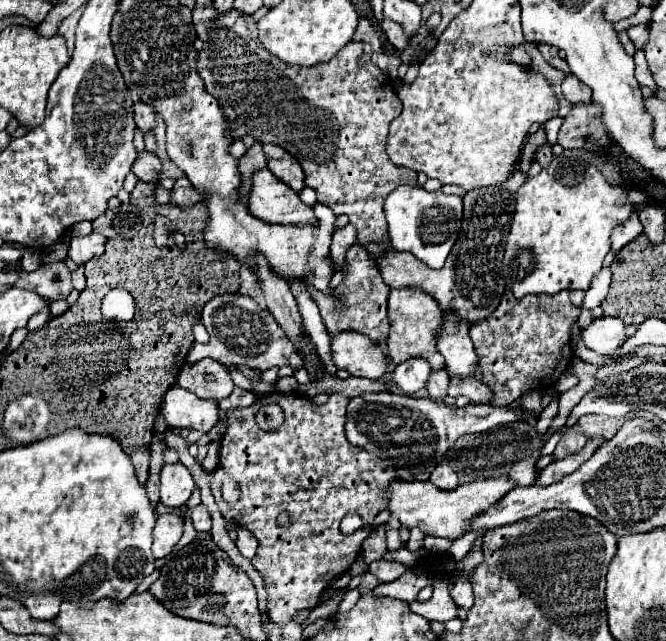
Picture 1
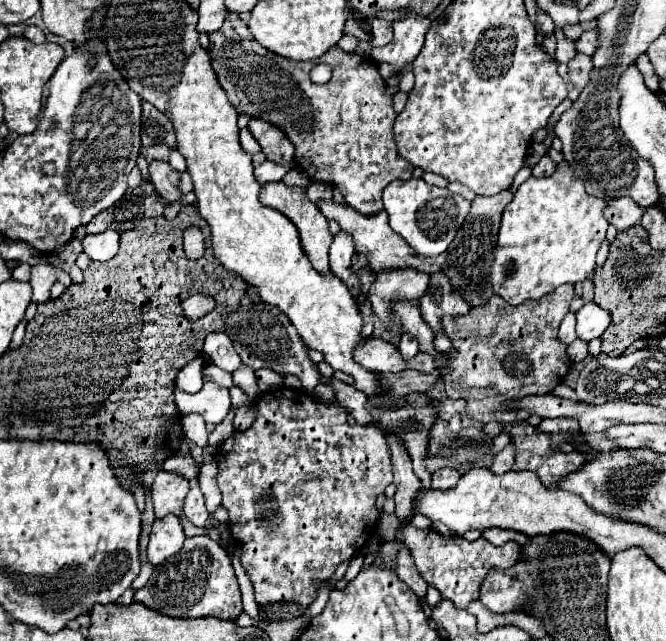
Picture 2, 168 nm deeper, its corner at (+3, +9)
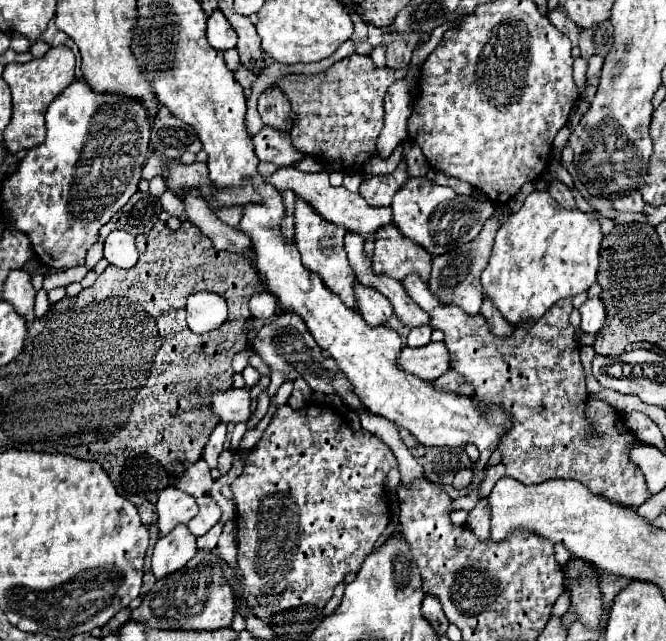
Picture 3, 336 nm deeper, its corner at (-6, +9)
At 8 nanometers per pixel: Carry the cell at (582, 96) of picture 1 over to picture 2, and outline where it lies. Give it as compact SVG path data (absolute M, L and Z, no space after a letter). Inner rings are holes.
M576 54L568 62L568 80L578 90L582 90L590 82L590 72L592 72L592 58L586 54Z

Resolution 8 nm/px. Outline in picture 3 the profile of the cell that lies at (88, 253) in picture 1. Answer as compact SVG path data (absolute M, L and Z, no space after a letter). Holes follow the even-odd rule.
M121 230L111 232L105 240L105 258L117 268L133 268L139 258L135 238Z

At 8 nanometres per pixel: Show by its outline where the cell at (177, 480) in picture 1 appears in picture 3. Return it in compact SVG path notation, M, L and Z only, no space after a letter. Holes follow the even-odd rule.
M165 488L157 500L157 524L163 534L169 534L177 524L187 524L197 514L197 504L179 488Z

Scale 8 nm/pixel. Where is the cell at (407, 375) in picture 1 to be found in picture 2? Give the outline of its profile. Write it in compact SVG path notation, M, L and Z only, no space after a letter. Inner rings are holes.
M404 334L404 336L400 338L398 350L400 350L400 354L402 354L404 360L410 360L410 358L414 358L414 356L420 352L420 350L418 350L418 342L416 342L414 336L410 336L410 334Z

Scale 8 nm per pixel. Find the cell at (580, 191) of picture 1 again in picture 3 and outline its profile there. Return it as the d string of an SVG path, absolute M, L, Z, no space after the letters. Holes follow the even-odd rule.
M531 192L521 210L511 214L495 236L489 264L481 274L483 292L509 324L535 322L557 300L577 296L589 290L589 286L597 280L595 276L599 268L601 240L601 226L593 218L593 214L583 214L581 210L565 210L549 196L549 192Z

